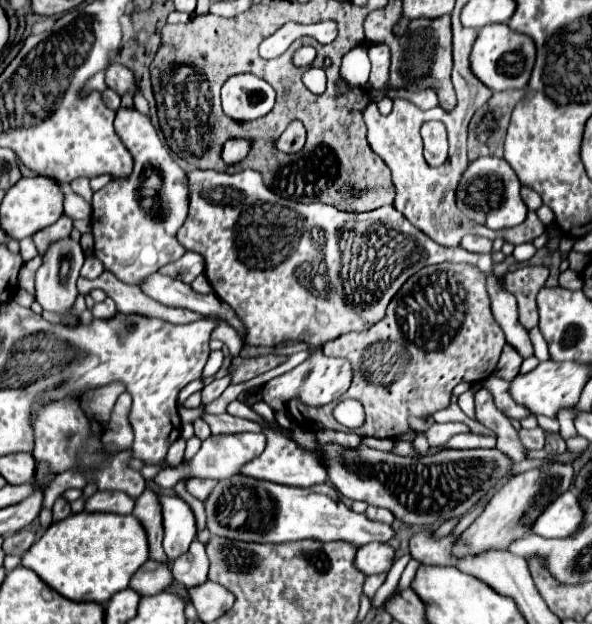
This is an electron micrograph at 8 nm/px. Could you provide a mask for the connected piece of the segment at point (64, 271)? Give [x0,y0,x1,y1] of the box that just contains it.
[36,237,84,325]

